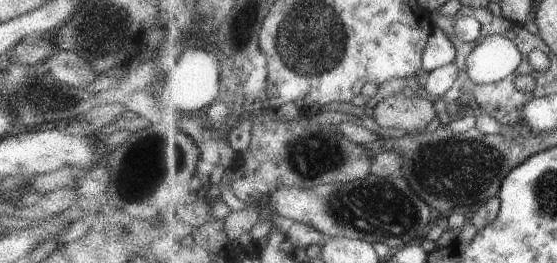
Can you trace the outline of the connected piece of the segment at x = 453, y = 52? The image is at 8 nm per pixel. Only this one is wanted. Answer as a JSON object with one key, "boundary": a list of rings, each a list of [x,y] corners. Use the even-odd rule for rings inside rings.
{"boundary":[[[435,28],[424,54],[424,70],[431,74],[441,67],[453,64],[458,57],[455,43],[441,29]]]}

